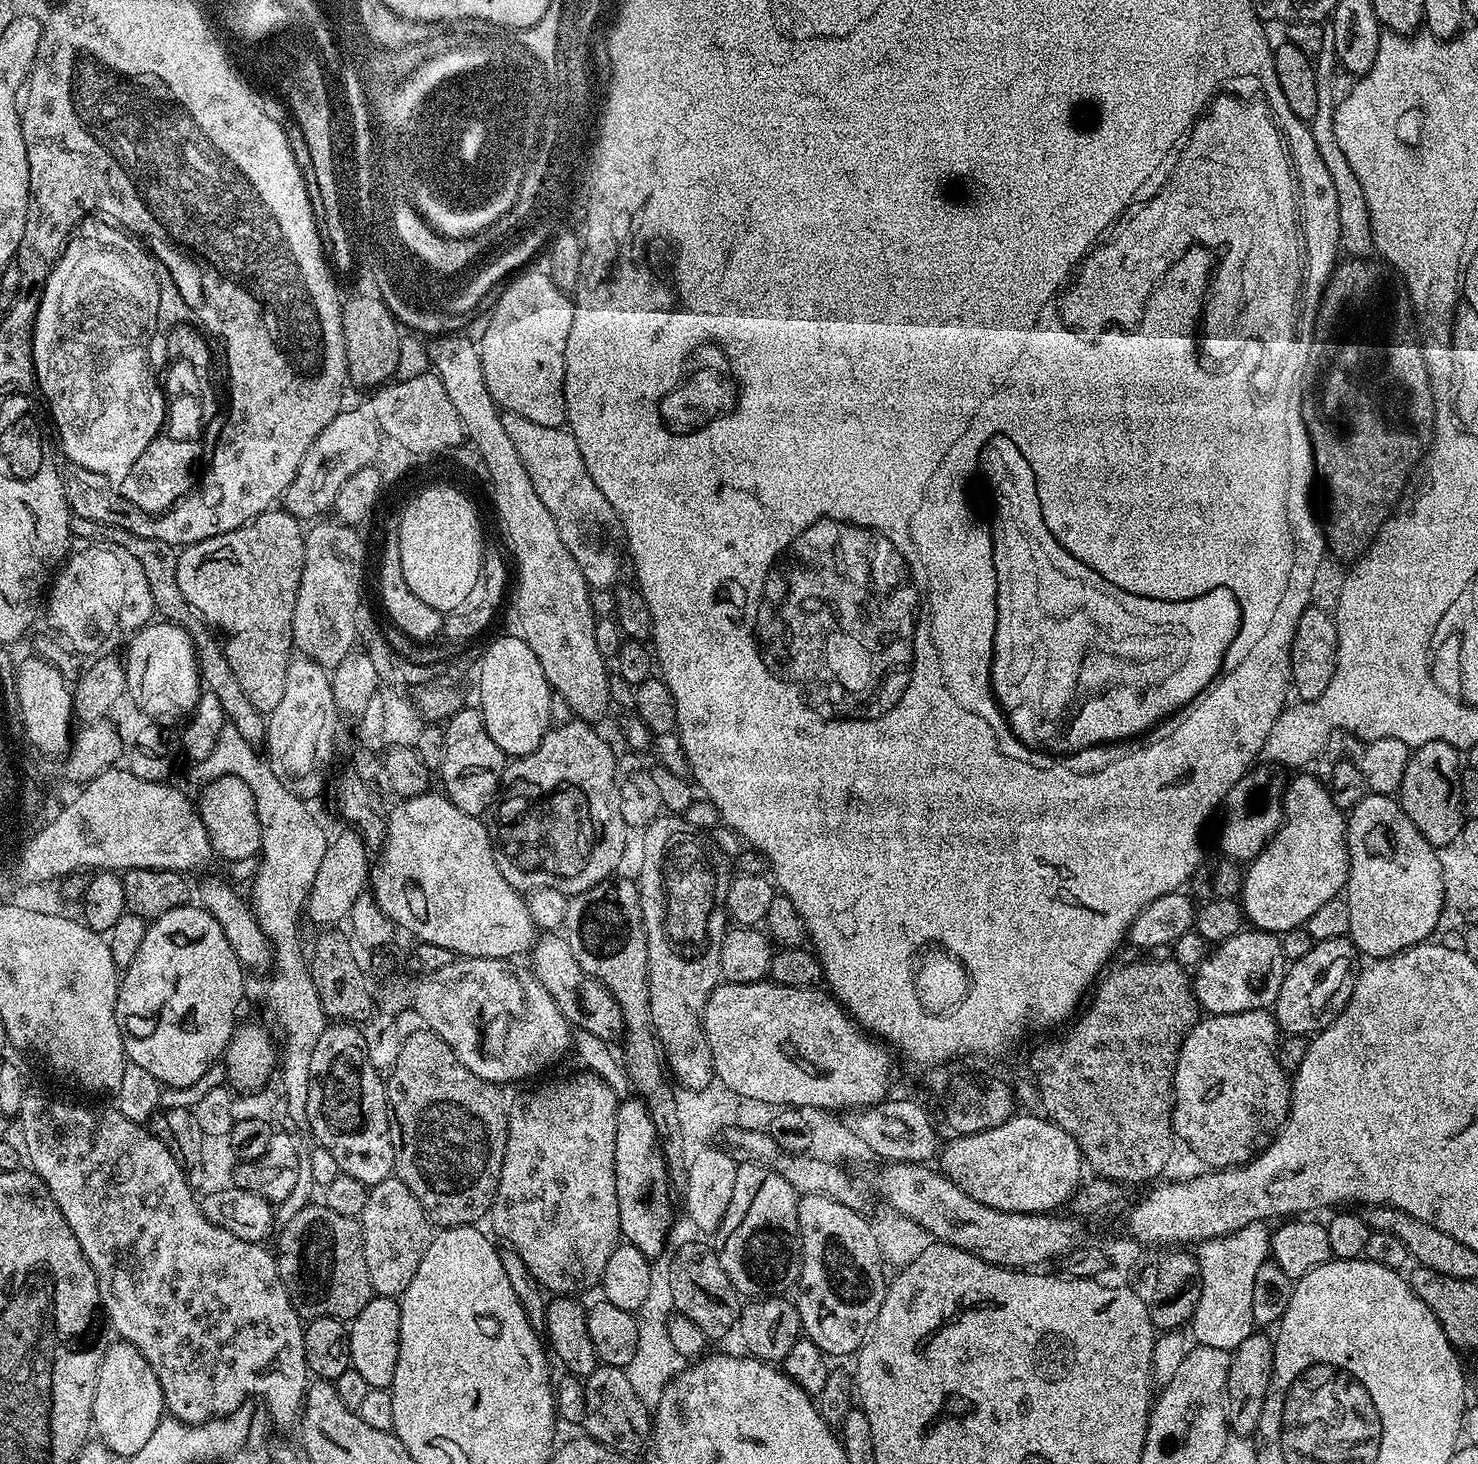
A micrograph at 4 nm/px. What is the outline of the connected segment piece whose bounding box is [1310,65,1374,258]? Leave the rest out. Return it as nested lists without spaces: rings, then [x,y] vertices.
[[[1321,65],[1316,73],[1318,78],[1317,113],[1310,122],[1314,146],[1318,146],[1318,154],[1322,154],[1322,162],[1326,162],[1326,170],[1330,170],[1330,179],[1334,182],[1334,190],[1338,190],[1338,226],[1340,227],[1340,246],[1349,257],[1368,258],[1373,255],[1372,231],[1370,230],[1370,210],[1366,206],[1366,198],[1362,194],[1362,186],[1358,183],[1358,174],[1350,170],[1350,162],[1346,162],[1346,154],[1342,154],[1342,146],[1338,146],[1338,138],[1334,134],[1334,110],[1338,103],[1336,94],[1337,67]]]

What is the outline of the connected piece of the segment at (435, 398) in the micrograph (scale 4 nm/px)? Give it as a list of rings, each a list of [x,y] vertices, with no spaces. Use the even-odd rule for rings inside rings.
[[[427,372],[406,380],[393,379],[383,386],[377,387],[371,396],[370,409],[380,416],[380,423],[384,428],[388,429],[391,436],[399,437],[401,442],[408,448],[415,449],[416,452],[440,449],[441,446],[452,444],[453,441],[460,438],[456,414],[448,402],[446,390],[442,390],[440,377],[435,374]]]

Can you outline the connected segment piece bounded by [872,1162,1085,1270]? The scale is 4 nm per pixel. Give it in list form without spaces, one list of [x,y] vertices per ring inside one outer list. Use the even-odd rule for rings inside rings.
[[[885,1163],[873,1178],[872,1184],[876,1192],[889,1204],[887,1206],[893,1213],[912,1219],[918,1226],[924,1227],[933,1235],[936,1242],[953,1244],[955,1248],[966,1250],[988,1264],[999,1264],[1001,1268],[1014,1268],[1017,1270],[1032,1270],[1037,1266],[1044,1266],[1047,1260],[1063,1258],[1085,1243],[1084,1228],[1079,1219],[1070,1220],[1061,1214],[1037,1214],[1034,1212],[1003,1212],[994,1210],[966,1194],[943,1171],[923,1164],[894,1164]]]

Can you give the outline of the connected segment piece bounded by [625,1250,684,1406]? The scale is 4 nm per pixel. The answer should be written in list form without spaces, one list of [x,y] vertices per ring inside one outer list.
[[[666,1250],[651,1262],[650,1287],[646,1301],[636,1313],[636,1325],[638,1326],[638,1350],[634,1352],[634,1358],[625,1369],[628,1380],[643,1403],[654,1406],[660,1400],[665,1387],[677,1375],[683,1371],[684,1359],[672,1346],[668,1333],[668,1319],[675,1311],[673,1295],[670,1287],[670,1266],[672,1265],[672,1252]]]

